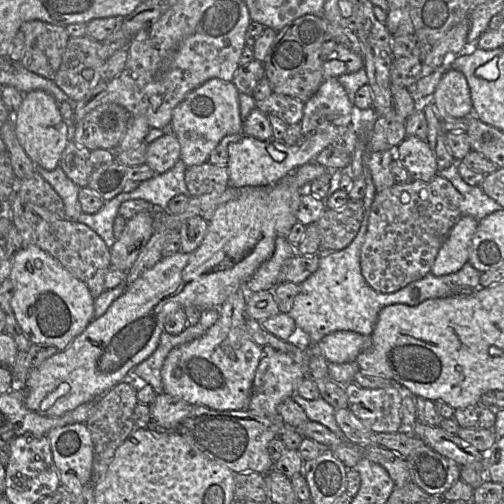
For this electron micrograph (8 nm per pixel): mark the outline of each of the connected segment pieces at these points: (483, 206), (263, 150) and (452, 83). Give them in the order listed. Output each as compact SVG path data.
M457 160L448 168L438 170L438 174L448 179L460 193L460 212L464 216L472 216L480 221L489 214L503 209L494 199L490 198L480 186L467 184L460 176Z
M325 78L315 94L304 103L303 117L300 122L301 134L294 145L287 146L282 141L274 139L261 141L247 135L244 135L240 141L229 144L226 165L229 185L241 188L276 184L291 170L314 161L315 157L331 144L342 127L351 123L353 106L337 78Z
M448 70L440 79L431 96L441 120L462 118L473 114L471 94L464 74Z

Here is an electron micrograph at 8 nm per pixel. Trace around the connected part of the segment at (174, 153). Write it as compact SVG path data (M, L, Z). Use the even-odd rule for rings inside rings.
M164 134L147 144L146 162L156 174L171 169L180 159L181 147L175 134Z

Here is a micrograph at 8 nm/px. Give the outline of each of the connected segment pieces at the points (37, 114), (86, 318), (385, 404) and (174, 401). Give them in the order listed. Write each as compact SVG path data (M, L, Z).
M33 90L23 95L22 103L16 112L10 112L14 116L16 136L22 148L32 162L48 171L59 166L60 158L68 142L72 140L75 129L70 129L63 121L59 106L54 97L42 90Z
M35 245L22 248L11 260L9 279L14 293L11 307L23 334L32 344L54 346L65 350L75 337L80 335L94 319L94 301L87 285L67 271L60 262Z
M350 382L344 385L348 409L375 433L395 433L401 427L400 407L405 395L412 395L404 387L389 386L370 389Z
M167 394L156 395L154 401L148 405L152 420L165 428L169 428L170 433L178 432L181 422L192 409L191 404Z

